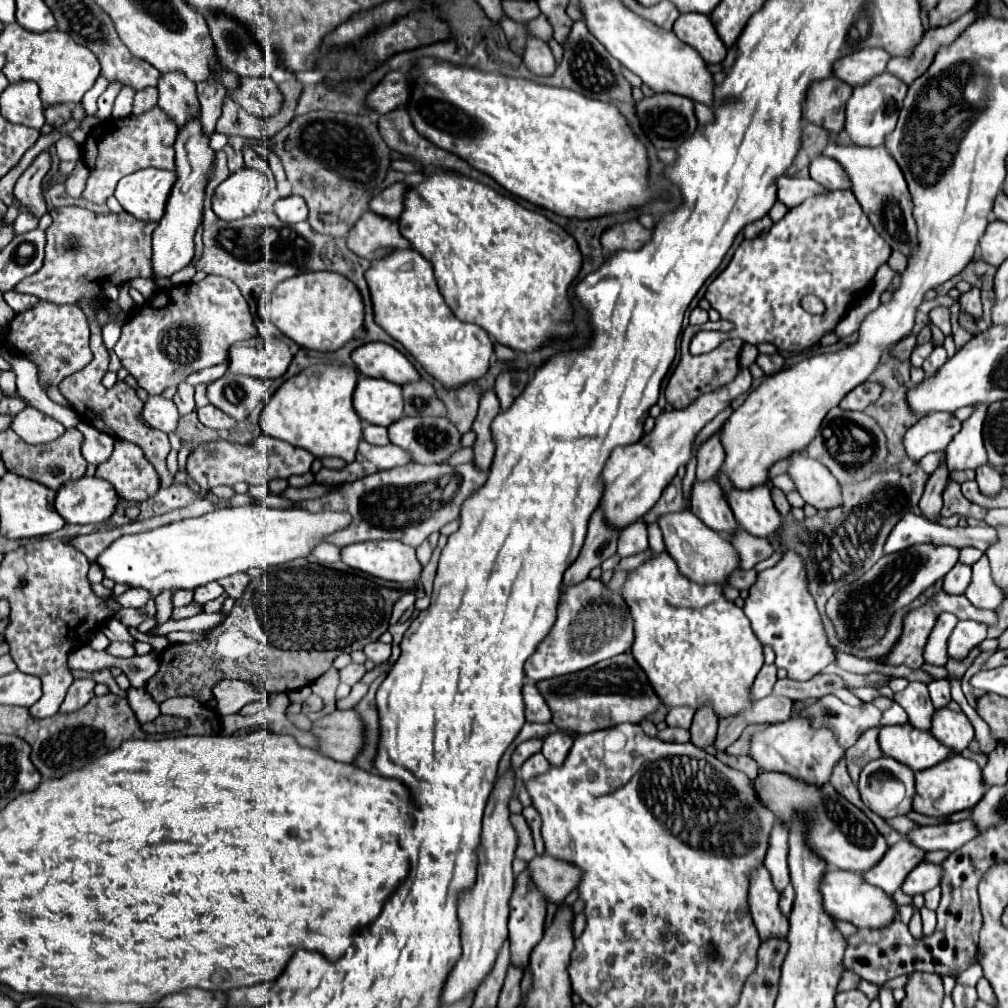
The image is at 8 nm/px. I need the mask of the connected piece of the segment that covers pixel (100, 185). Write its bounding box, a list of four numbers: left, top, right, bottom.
[83,107,177,205]

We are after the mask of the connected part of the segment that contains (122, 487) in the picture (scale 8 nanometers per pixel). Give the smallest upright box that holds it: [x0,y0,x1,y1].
[97,439,161,503]

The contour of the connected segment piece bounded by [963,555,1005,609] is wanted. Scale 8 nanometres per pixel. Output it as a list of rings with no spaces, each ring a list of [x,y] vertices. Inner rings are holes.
[[[983,555],[973,565],[973,577],[963,593],[979,609],[997,609],[1005,601],[1005,591],[993,583],[989,559]]]

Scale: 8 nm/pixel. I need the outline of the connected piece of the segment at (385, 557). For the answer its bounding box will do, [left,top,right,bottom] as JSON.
[341,539,421,583]

